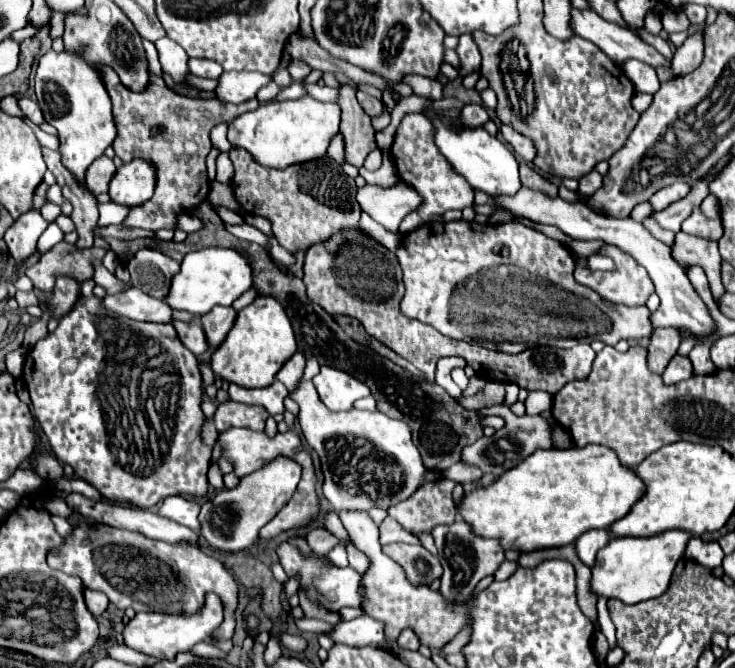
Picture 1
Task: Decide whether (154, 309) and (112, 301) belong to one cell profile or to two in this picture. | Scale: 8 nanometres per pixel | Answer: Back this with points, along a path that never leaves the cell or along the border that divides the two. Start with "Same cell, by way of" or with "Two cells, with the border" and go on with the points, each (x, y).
Same cell, by way of (137, 305)

